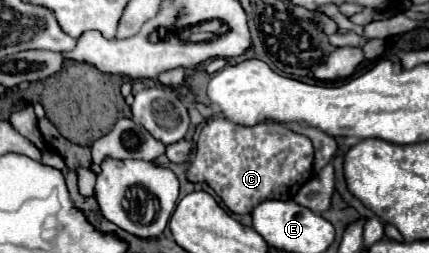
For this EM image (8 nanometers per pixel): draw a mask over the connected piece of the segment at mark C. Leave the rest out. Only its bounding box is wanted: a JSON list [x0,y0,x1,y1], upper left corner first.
[187,118,313,214]

